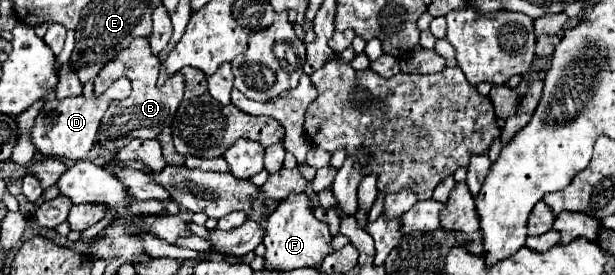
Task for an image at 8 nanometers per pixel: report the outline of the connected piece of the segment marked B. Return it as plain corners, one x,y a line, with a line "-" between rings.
136,38
126,50
122,50
112,62
108,62
102,68
102,74
98,74
98,78
94,80
94,94
102,94
106,92
106,88
116,82
118,78
128,78
132,82
132,94
126,100
114,102
112,104
112,114
104,116
100,122
100,130
98,130
98,144
104,150
110,150
112,154
118,152
120,148
124,148
126,140
132,138
152,138
156,140
158,134
172,124
174,114
184,98
184,78
180,74
174,74
172,78
168,78
168,82
162,88
156,88
156,80
158,80
158,72
160,72
160,60
158,56
150,54
150,44
146,38

